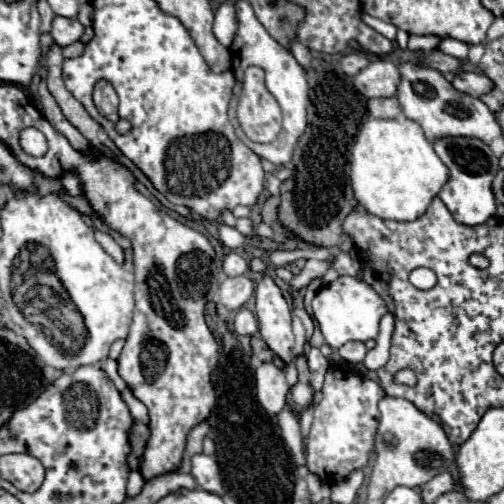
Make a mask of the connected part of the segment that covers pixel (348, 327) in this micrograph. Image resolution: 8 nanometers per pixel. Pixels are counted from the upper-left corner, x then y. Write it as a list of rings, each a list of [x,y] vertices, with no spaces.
[[[339,277],[337,281],[329,283],[329,285],[323,285],[315,299],[313,299],[313,319],[319,323],[319,329],[325,337],[325,343],[331,347],[331,349],[339,349],[341,345],[345,345],[347,341],[369,341],[369,339],[375,339],[377,333],[379,333],[379,321],[381,317],[387,313],[387,305],[385,301],[379,297],[379,293],[365,281],[357,279],[357,277]]]

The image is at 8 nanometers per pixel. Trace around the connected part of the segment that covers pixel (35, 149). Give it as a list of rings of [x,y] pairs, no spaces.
[[[33,127],[25,129],[21,133],[21,147],[33,155],[33,157],[41,157],[45,151],[47,151],[47,141],[45,141],[45,135]]]

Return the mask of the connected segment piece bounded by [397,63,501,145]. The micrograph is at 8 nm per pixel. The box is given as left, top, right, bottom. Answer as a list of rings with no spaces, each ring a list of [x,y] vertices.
[[[403,63],[399,65],[399,71],[401,83],[397,99],[401,103],[401,109],[407,119],[417,121],[423,127],[425,137],[431,143],[441,137],[477,137],[489,145],[493,139],[501,137],[501,127],[489,107],[481,99],[453,89],[453,85],[439,71],[417,63]]]

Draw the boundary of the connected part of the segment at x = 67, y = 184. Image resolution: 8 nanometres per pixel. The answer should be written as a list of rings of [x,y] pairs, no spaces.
[[[69,171],[63,175],[63,191],[67,195],[81,195],[83,193],[83,187],[81,187],[81,179],[77,177],[77,173]]]

